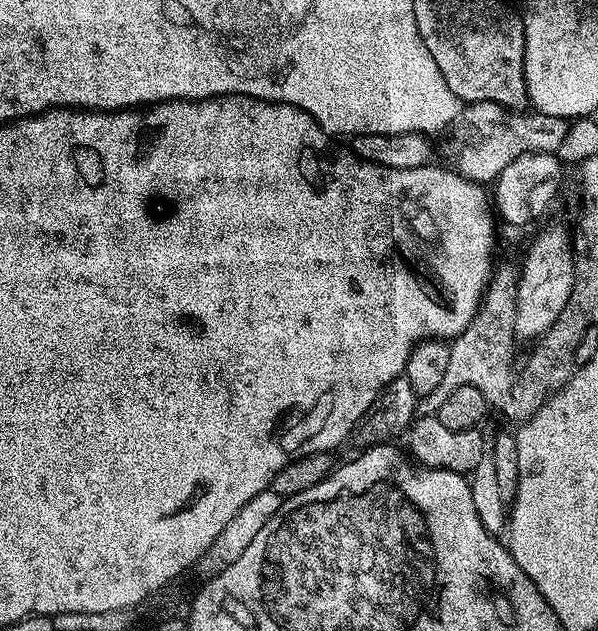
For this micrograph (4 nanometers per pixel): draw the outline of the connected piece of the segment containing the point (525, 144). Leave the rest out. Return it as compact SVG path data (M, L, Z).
M469 103L462 108L457 127L463 130L467 143L459 139L455 143L454 170L475 183L494 184L505 165L517 161L527 153L555 153L568 131L568 120L543 115L532 110L531 115L505 109L499 103Z

